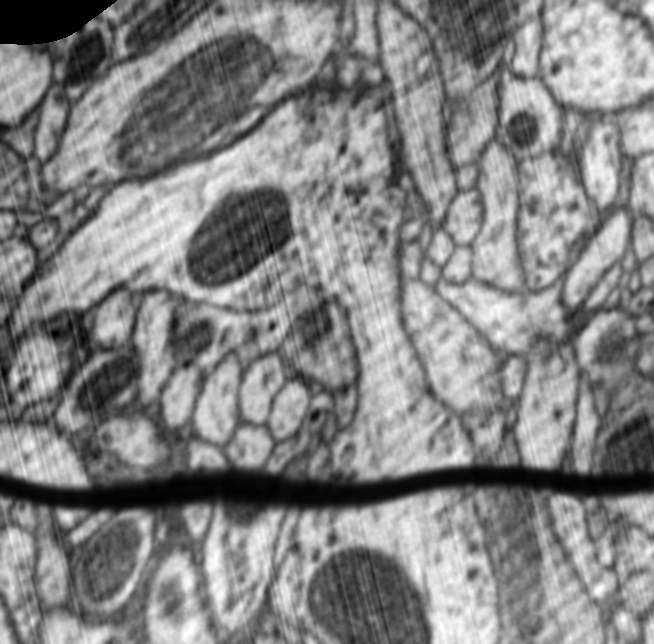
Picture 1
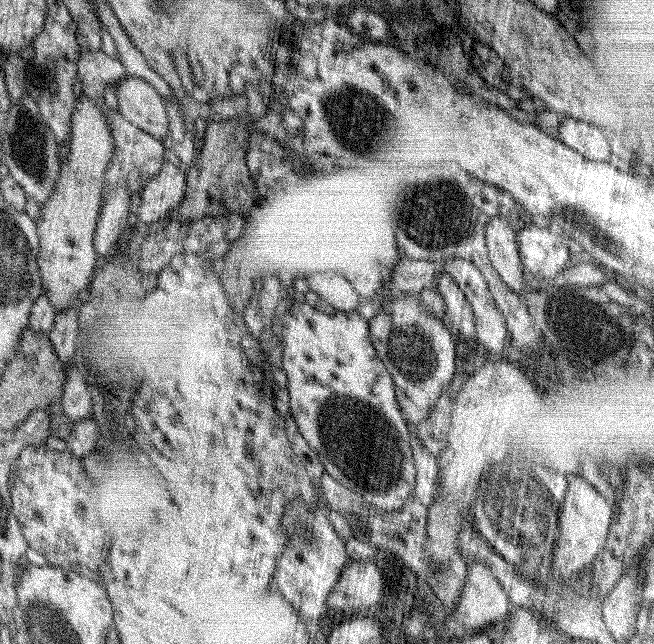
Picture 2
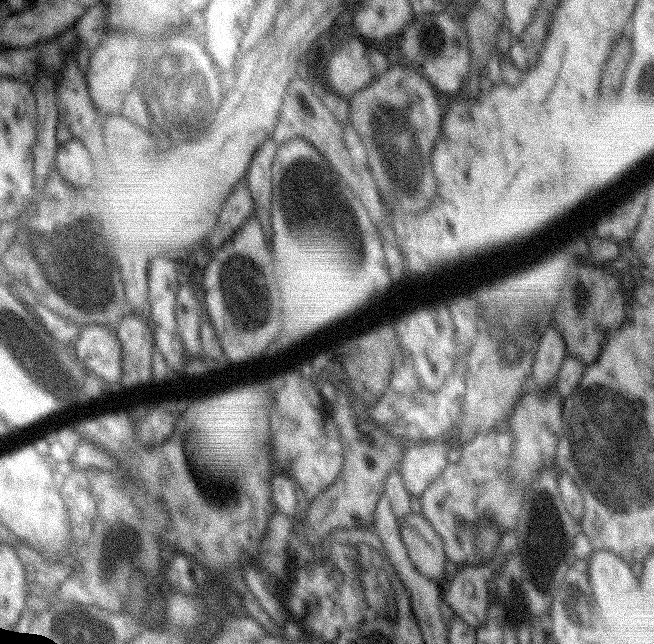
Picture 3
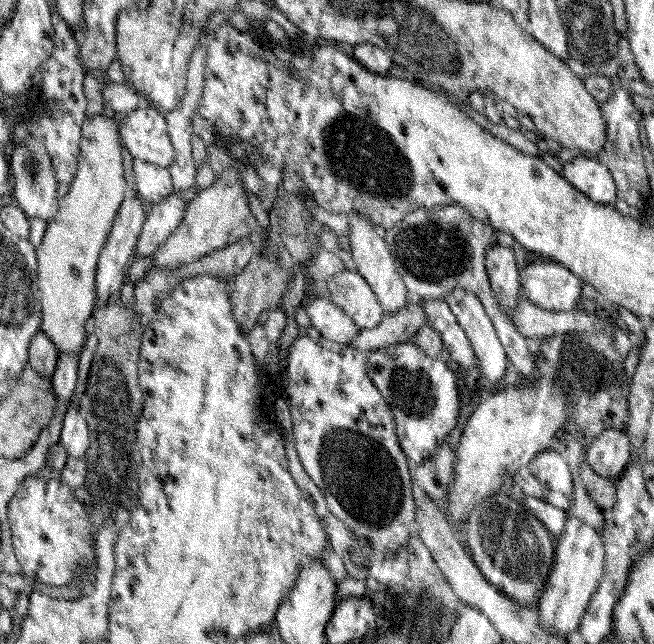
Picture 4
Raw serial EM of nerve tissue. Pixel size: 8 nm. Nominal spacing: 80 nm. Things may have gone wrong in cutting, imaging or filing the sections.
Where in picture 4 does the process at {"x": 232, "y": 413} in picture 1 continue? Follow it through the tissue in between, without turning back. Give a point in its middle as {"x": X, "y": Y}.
{"x": 373, "y": 263}

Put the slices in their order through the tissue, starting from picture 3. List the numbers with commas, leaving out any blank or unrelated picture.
3, 2, 4, 1

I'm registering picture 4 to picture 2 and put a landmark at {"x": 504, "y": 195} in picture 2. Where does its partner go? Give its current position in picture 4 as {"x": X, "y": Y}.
{"x": 508, "y": 231}

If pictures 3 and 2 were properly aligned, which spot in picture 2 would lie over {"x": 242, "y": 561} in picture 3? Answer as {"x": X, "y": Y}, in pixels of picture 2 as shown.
{"x": 320, "y": 51}

